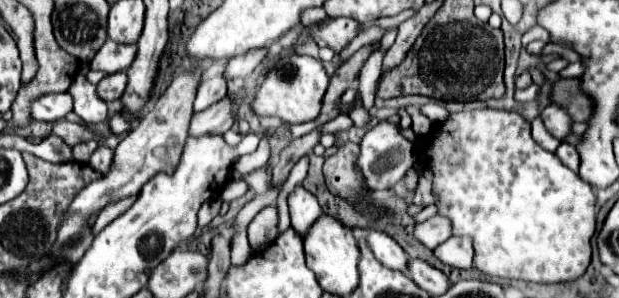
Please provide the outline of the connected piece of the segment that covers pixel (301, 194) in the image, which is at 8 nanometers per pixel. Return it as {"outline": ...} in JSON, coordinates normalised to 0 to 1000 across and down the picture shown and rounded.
{"outline":[[[480,628],[467,654],[467,715],[470,715],[470,762],[486,795],[493,795],[496,775],[502,768],[502,755],[522,721],[519,688],[512,681],[512,661],[502,654],[489,628]]]}

